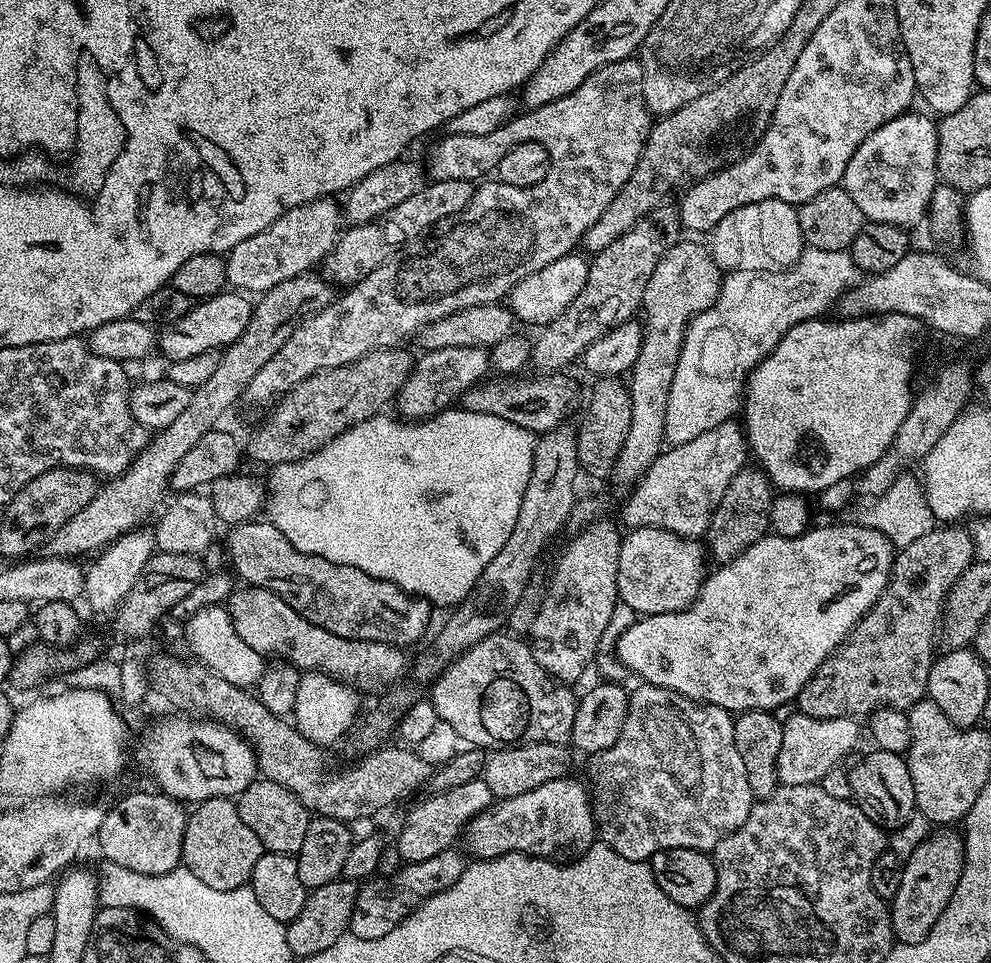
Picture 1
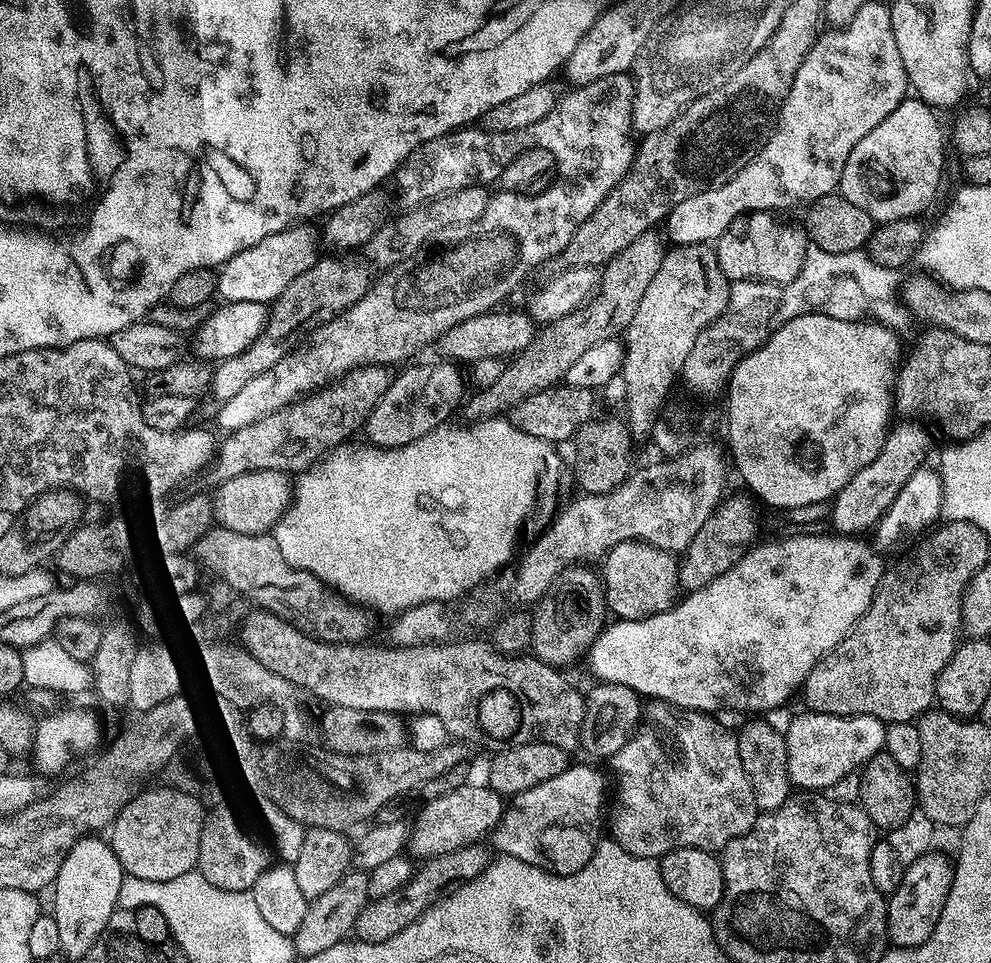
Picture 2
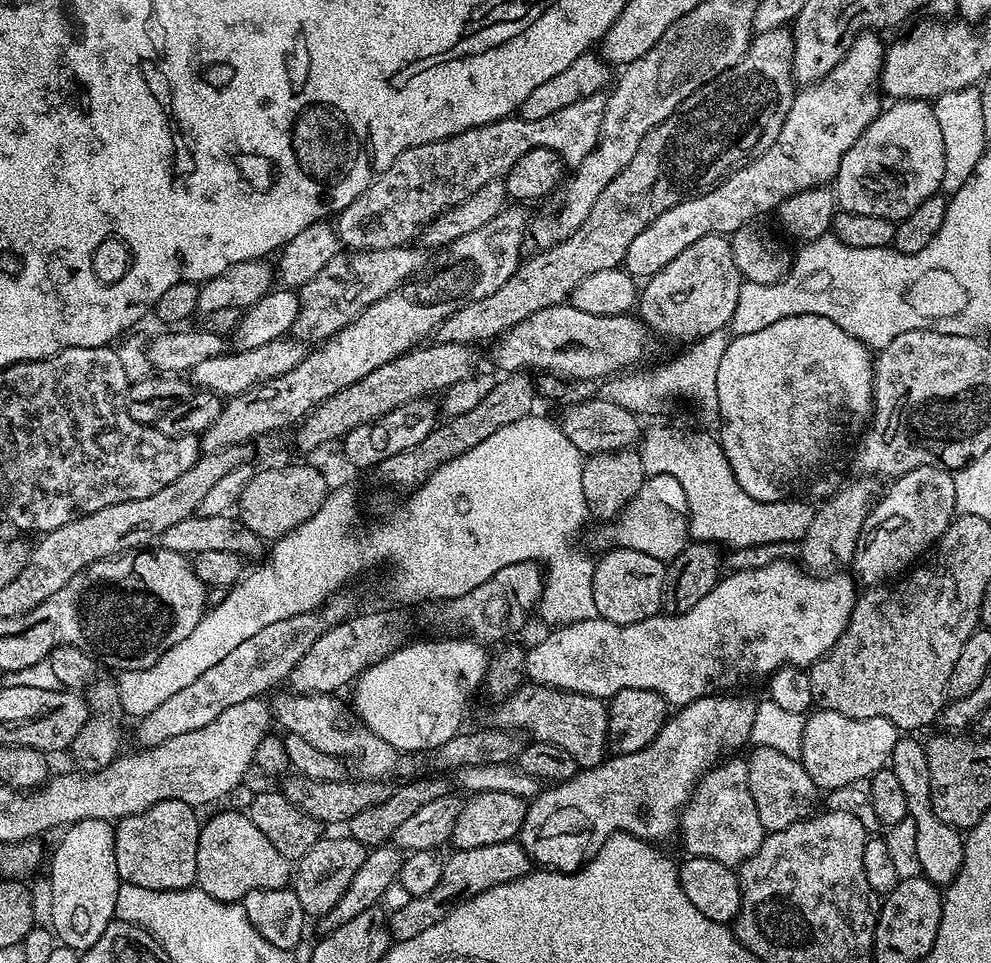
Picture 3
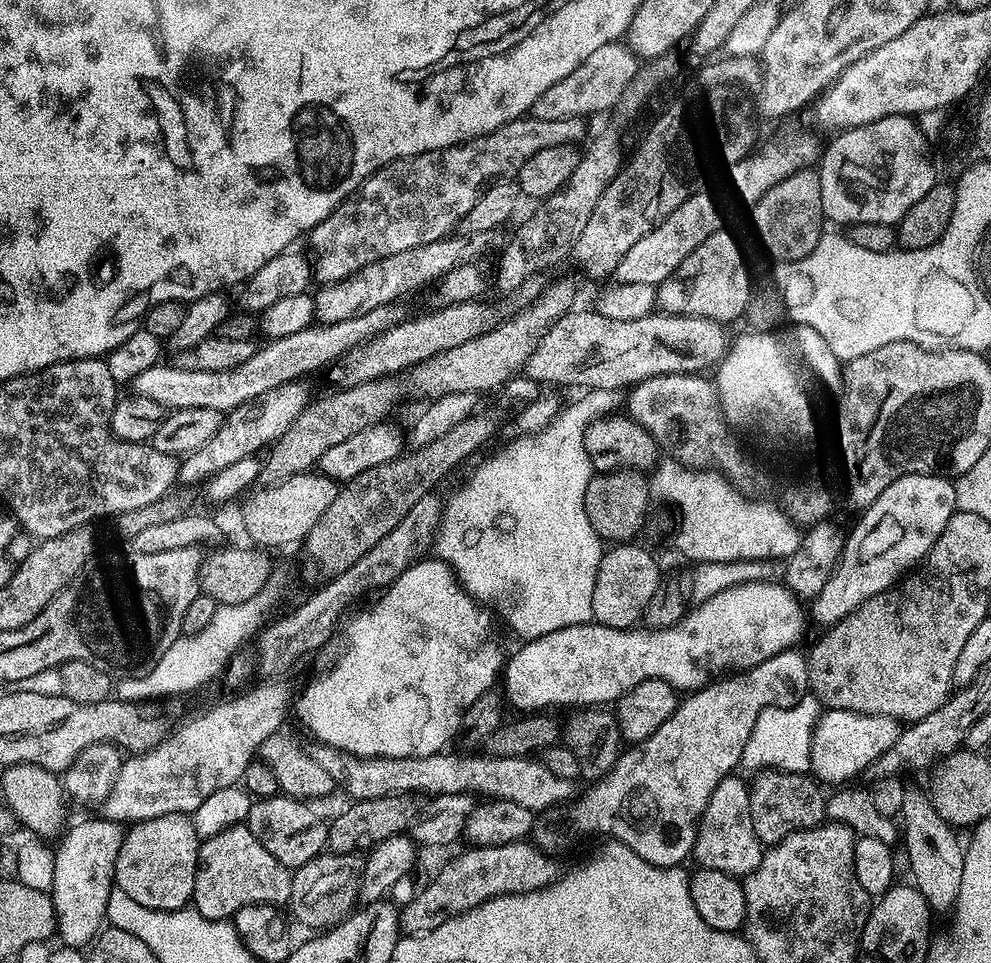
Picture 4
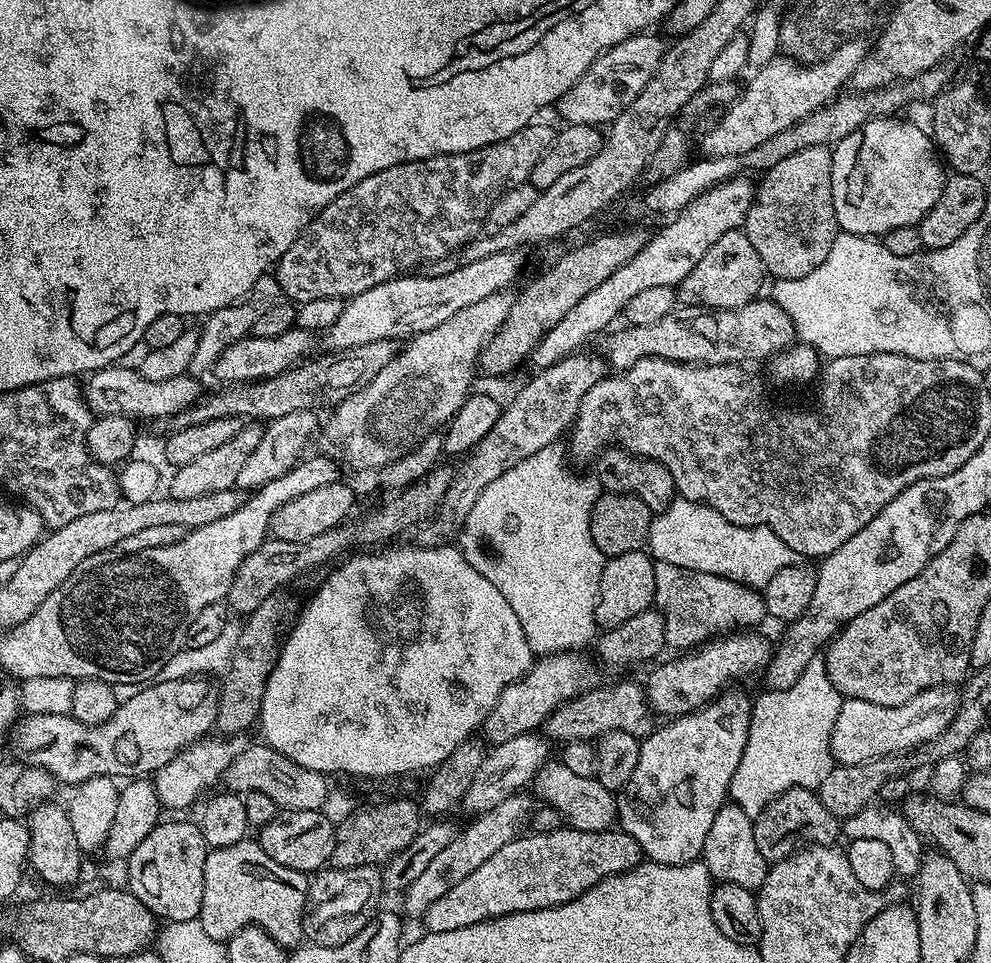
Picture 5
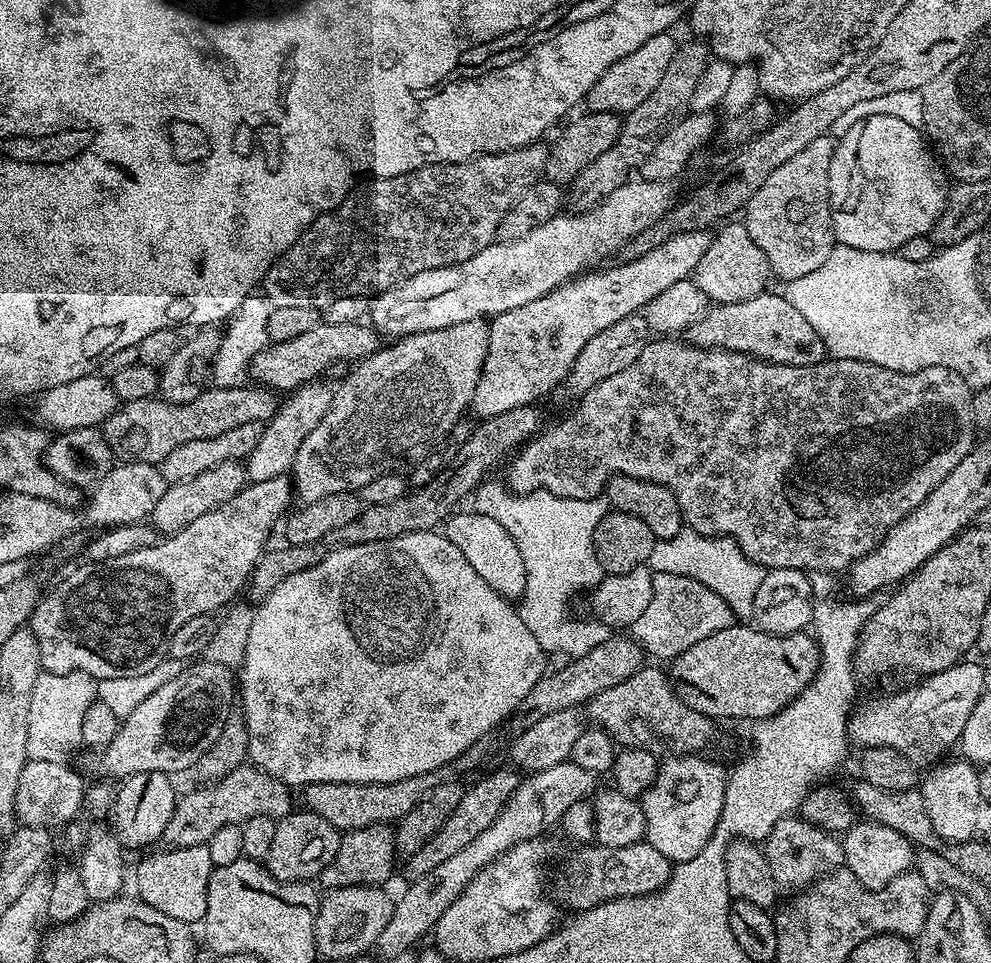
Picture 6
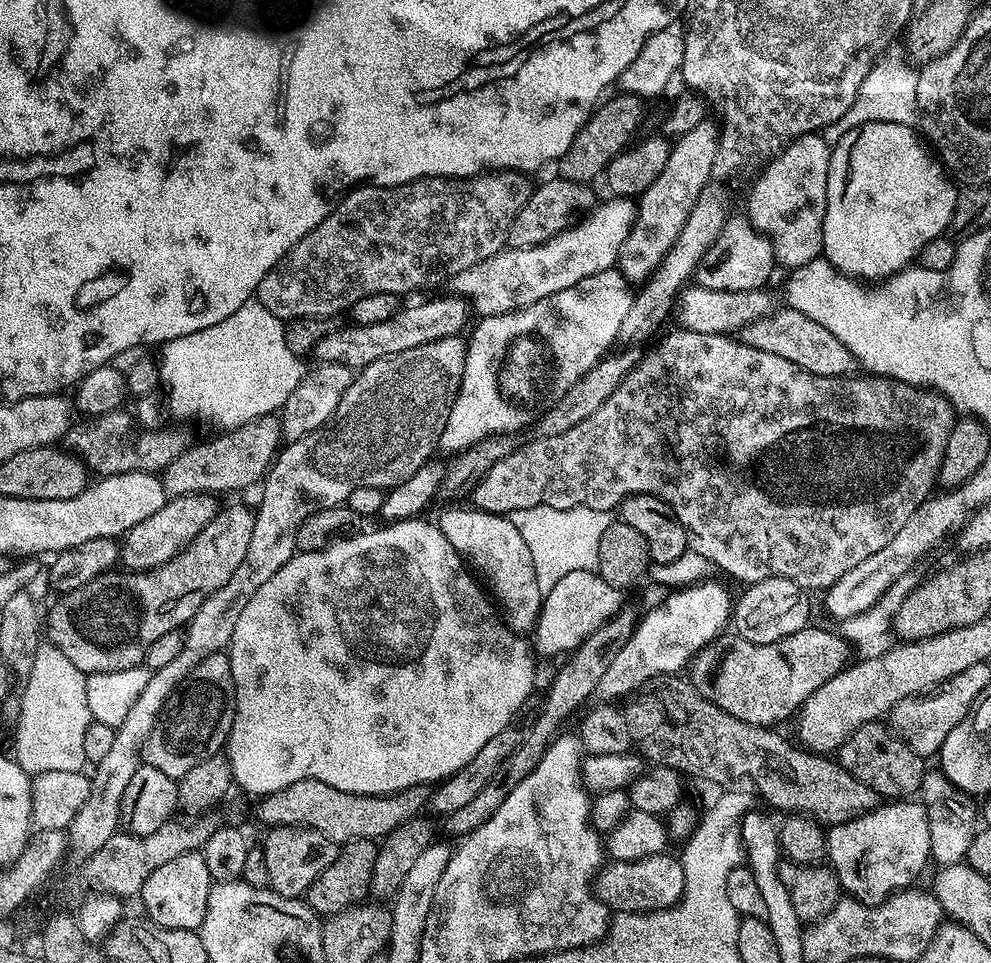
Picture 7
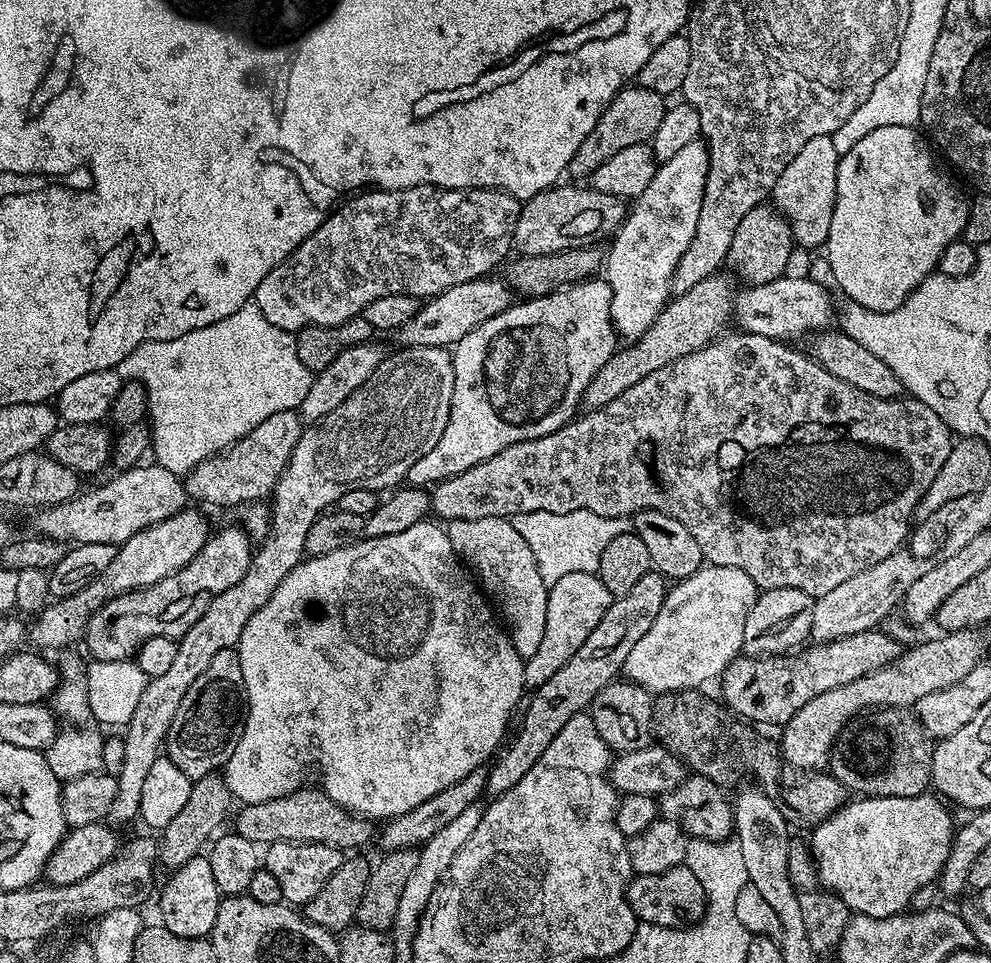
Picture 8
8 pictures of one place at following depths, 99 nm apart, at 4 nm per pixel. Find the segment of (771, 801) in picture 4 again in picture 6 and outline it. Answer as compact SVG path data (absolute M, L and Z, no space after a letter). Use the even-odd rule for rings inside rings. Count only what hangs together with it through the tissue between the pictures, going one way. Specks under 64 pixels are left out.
M799 814L781 818L762 842L762 851L766 862L770 862L770 874L774 874L781 889L803 890L844 864L843 843Z

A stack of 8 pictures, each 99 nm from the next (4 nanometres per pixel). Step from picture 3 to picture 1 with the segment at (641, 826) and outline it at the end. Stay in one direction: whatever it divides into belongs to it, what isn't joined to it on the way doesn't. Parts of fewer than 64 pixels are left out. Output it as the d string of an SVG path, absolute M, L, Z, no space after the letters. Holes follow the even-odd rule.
M573 778L546 782L518 794L514 798L503 798L493 803L488 811L478 814L464 827L462 844L469 857L477 856L477 861L487 862L511 852L521 852L527 856L541 856L543 860L571 862L584 852L597 839L596 817L592 814L592 797L585 785Z

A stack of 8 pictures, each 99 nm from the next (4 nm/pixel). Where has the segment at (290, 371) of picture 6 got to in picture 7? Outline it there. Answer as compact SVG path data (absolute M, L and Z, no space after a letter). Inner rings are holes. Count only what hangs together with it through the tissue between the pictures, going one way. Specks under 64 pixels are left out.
M452 294L448 296L428 300L425 304L412 304L409 308L401 307L395 316L386 318L386 322L348 322L345 328L333 327L318 342L315 359L322 364L341 364L359 370L370 366L370 362L378 362L378 358L390 358L390 354L402 354L402 350L414 350L414 346L426 346L426 342L460 336L468 320L468 312L470 316L470 308L466 300Z

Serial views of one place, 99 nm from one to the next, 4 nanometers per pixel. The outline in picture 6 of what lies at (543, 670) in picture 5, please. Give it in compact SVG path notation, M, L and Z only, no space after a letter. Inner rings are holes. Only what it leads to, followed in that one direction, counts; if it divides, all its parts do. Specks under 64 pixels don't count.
M487 739L474 742L458 758L451 759L436 770L427 771L426 774L414 775L411 778L399 779L392 783L312 783L305 785L305 807L309 811L318 813L326 818L341 832L365 828L376 824L394 824L403 818L422 799L426 798L435 787L446 784L461 783L467 772L472 772L488 756Z

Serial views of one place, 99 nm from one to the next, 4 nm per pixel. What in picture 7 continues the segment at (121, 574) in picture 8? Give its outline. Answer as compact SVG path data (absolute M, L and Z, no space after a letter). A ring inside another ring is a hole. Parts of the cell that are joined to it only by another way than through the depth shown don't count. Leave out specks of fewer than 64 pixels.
M199 492L198 494L186 494L165 499L162 510L150 514L146 522L134 526L127 532L122 540L122 564L128 570L143 570L145 568L157 568L170 562L170 558L178 555L187 544L219 514L222 507L221 501L211 492Z

